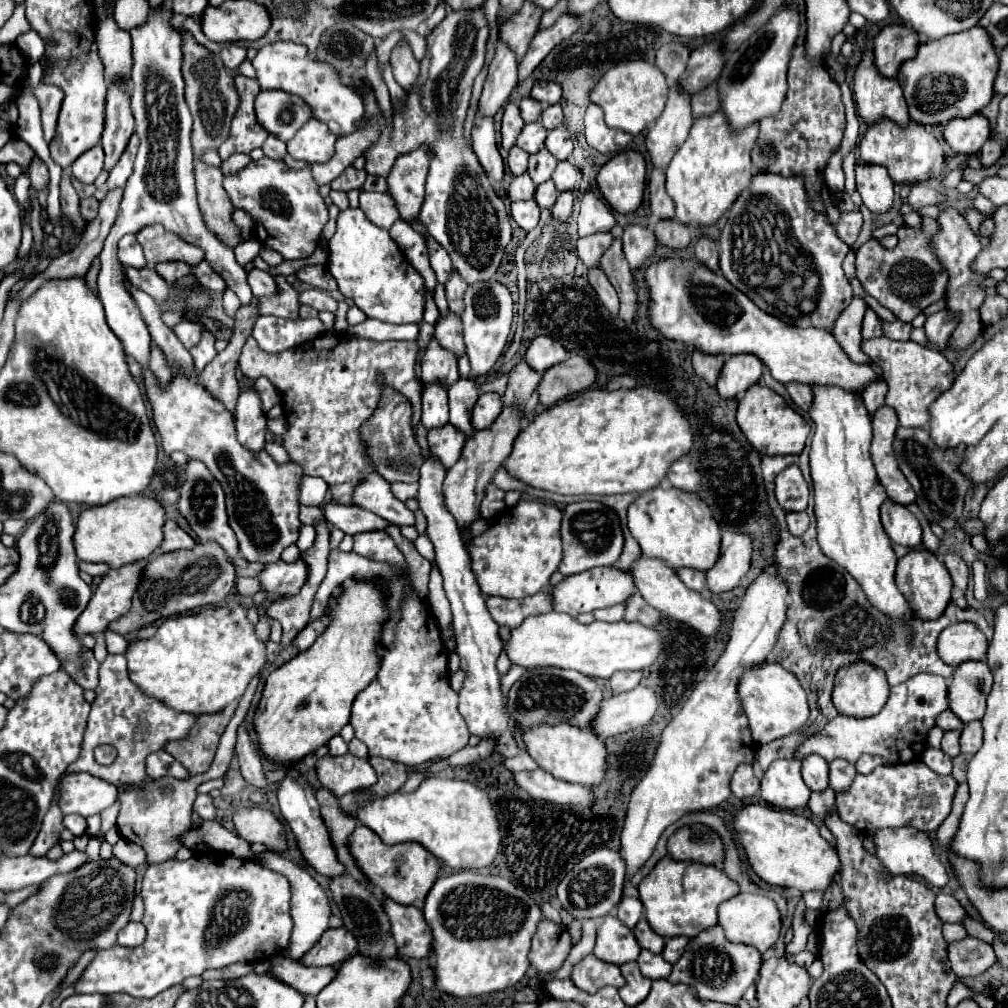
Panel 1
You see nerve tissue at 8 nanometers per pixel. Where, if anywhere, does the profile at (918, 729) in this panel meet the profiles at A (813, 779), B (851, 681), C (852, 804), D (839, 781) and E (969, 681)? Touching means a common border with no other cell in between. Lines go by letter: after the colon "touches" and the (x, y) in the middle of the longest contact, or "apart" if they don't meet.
A: touches (818, 755)
B: touches (871, 715)
C: touches (902, 764)
D: touches (842, 759)
E: touches (946, 694)

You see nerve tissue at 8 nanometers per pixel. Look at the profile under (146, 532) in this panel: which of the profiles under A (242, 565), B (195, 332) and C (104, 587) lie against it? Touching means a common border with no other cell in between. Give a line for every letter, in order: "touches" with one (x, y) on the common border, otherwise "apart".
A: apart
B: apart
C: touches (128, 563)

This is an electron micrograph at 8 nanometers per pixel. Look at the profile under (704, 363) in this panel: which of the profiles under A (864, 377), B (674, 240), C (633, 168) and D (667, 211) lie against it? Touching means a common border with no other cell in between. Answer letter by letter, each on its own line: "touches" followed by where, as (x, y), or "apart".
A: touches (710, 353)
B: apart
C: apart
D: apart

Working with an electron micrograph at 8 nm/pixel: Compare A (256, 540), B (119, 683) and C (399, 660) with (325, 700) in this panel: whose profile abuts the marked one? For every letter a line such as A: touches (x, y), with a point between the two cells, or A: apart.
A: apart
B: apart
C: touches (363, 689)

